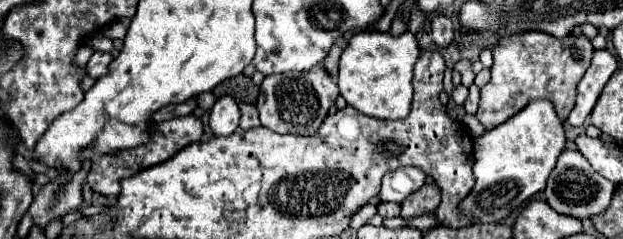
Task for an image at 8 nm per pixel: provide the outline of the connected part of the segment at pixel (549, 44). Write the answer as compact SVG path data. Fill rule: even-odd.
M524 31L522 35L508 35L502 37L500 43L494 47L494 65L492 65L492 79L480 89L480 107L478 107L478 121L486 129L494 129L508 121L512 115L522 111L530 101L548 99L554 103L554 109L562 121L566 121L568 113L576 103L576 85L584 77L586 69L590 67L590 59L594 47L588 37L584 35L566 35L566 39L554 39L554 35L546 35L544 31Z

